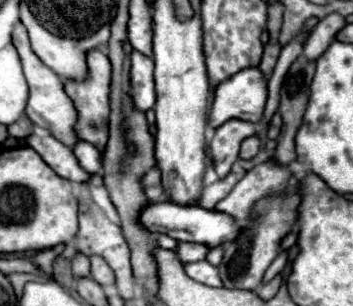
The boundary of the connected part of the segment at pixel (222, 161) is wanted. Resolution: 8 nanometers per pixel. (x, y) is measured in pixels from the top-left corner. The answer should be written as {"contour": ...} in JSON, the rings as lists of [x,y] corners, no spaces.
{"contour":[[[230,119],[214,131],[214,137],[210,141],[210,153],[214,161],[214,171],[218,173],[220,179],[230,173],[228,169],[238,159],[240,143],[246,137],[252,137],[254,133],[256,133],[254,123],[242,121],[242,119]]]}

